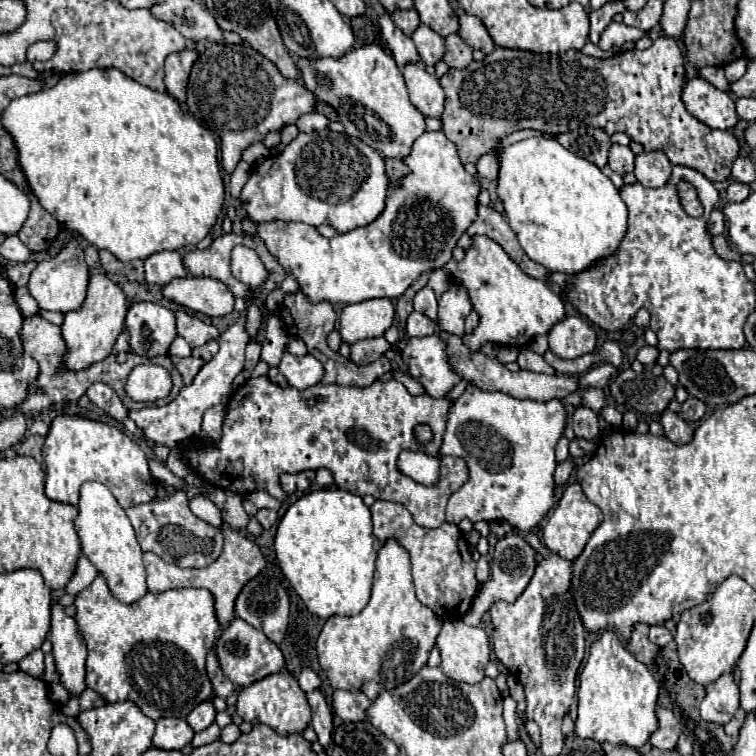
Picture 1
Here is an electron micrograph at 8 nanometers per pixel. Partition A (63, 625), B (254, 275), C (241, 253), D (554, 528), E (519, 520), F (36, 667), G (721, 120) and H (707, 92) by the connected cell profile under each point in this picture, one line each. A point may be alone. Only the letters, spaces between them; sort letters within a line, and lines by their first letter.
A
B C
D
E
F
G H

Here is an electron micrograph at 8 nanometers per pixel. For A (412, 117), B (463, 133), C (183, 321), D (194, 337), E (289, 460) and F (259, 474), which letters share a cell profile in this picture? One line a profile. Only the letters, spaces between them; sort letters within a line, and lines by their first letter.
A
B
C D
E F

